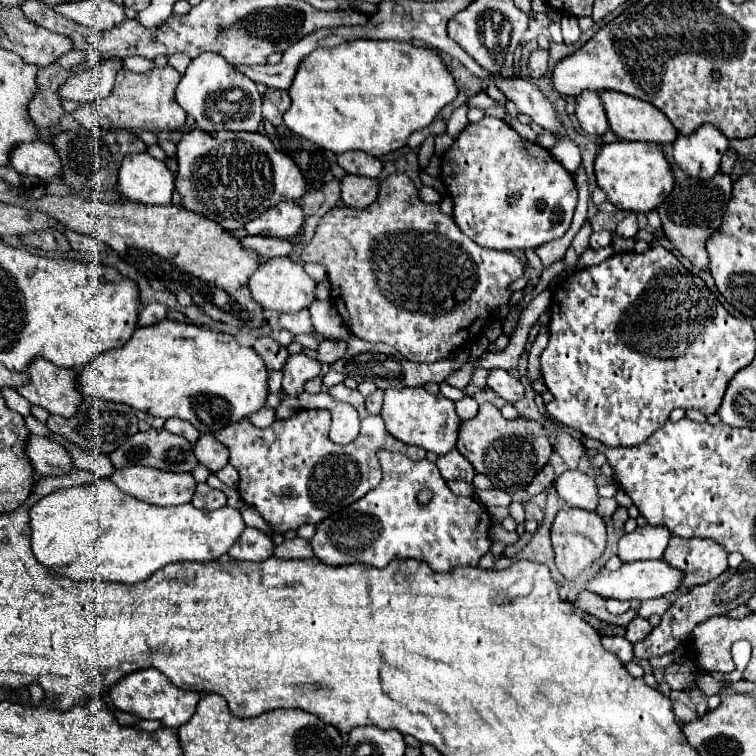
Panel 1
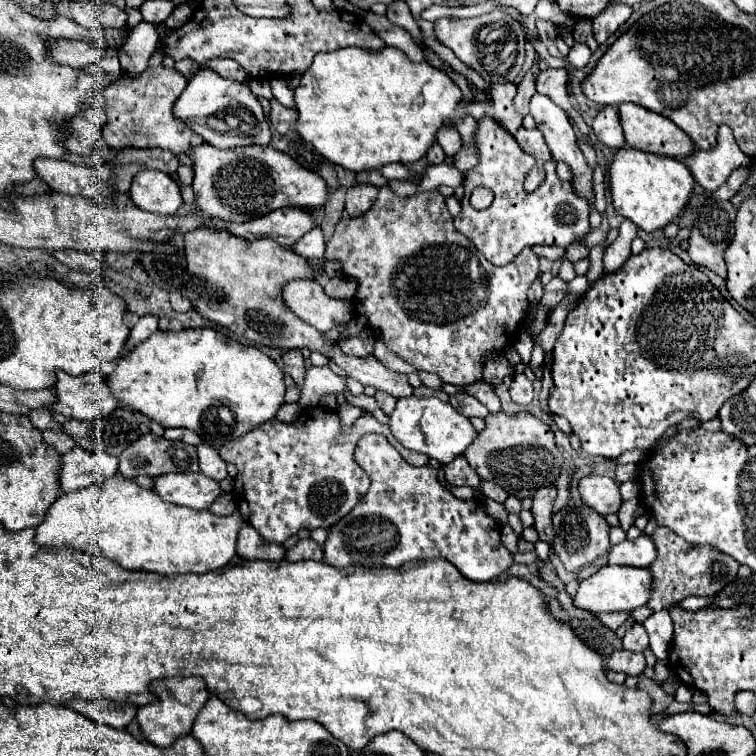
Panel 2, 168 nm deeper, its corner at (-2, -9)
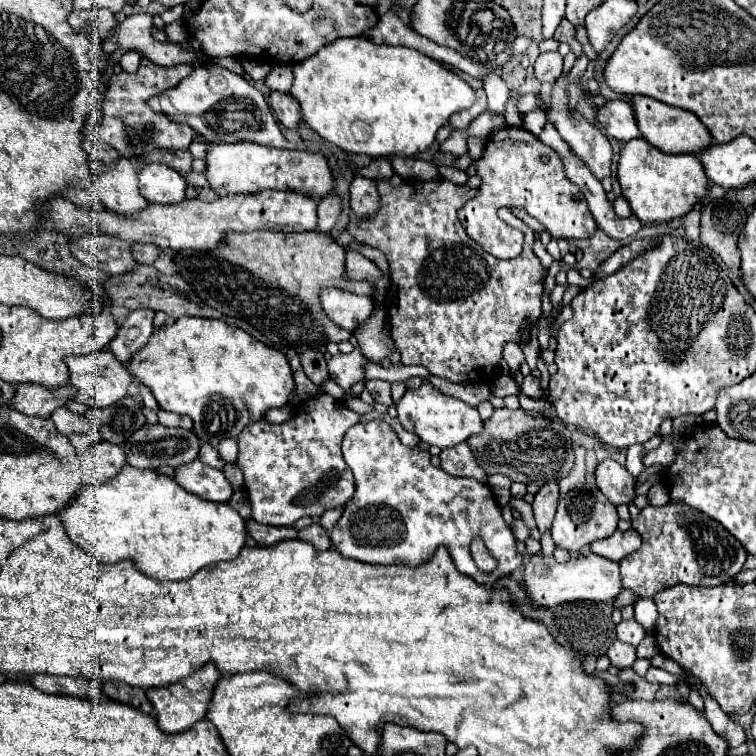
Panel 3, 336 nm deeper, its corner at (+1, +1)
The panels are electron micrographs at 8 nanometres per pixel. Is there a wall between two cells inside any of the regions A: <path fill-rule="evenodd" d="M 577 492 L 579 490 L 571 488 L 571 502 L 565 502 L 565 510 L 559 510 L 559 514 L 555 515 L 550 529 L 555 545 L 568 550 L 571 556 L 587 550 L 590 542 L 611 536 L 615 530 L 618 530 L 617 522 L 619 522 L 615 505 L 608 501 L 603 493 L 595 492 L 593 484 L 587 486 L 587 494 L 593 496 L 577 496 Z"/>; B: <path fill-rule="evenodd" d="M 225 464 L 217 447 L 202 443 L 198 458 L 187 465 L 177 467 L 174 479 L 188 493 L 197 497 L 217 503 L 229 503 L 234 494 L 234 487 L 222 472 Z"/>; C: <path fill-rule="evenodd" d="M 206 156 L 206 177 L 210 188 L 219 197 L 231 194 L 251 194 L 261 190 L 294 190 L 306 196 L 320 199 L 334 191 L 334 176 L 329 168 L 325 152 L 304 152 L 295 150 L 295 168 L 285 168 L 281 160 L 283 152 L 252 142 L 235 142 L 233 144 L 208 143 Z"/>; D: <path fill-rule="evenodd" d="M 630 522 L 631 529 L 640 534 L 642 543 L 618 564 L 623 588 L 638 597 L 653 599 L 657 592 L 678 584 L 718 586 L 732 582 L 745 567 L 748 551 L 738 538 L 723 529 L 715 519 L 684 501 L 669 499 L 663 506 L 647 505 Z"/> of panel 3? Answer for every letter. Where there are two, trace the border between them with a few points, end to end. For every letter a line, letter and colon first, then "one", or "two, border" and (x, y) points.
A: one
B: two, border (198, 456), (202, 461), (221, 470)
C: one
D: one

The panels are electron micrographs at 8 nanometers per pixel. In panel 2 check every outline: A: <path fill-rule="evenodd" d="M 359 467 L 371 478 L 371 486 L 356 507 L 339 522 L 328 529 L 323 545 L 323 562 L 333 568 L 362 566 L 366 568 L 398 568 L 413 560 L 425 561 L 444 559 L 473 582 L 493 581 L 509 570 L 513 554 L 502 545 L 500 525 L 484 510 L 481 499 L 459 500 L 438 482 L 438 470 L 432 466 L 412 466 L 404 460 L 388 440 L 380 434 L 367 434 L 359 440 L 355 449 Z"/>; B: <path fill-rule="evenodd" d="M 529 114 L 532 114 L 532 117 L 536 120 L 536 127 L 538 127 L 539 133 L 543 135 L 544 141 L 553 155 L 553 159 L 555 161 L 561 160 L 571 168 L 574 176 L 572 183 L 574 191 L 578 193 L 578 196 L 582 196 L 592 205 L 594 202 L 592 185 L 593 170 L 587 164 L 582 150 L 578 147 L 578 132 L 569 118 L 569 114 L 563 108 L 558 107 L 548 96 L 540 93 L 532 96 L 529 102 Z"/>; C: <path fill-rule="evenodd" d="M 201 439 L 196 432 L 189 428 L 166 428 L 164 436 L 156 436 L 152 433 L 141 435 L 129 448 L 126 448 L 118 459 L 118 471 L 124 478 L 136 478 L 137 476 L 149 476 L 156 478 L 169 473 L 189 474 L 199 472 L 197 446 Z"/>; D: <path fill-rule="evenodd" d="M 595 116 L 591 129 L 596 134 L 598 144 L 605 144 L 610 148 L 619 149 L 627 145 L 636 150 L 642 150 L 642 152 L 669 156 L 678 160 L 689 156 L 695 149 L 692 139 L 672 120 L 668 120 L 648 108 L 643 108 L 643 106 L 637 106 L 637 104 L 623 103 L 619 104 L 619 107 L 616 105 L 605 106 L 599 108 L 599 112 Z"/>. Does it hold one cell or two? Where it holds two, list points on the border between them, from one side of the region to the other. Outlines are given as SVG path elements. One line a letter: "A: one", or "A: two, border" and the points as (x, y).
A: one
B: one
C: two, border (163, 437), (172, 440), (179, 439), (196, 447)
D: two, border (618, 107), (619, 124), (626, 144)

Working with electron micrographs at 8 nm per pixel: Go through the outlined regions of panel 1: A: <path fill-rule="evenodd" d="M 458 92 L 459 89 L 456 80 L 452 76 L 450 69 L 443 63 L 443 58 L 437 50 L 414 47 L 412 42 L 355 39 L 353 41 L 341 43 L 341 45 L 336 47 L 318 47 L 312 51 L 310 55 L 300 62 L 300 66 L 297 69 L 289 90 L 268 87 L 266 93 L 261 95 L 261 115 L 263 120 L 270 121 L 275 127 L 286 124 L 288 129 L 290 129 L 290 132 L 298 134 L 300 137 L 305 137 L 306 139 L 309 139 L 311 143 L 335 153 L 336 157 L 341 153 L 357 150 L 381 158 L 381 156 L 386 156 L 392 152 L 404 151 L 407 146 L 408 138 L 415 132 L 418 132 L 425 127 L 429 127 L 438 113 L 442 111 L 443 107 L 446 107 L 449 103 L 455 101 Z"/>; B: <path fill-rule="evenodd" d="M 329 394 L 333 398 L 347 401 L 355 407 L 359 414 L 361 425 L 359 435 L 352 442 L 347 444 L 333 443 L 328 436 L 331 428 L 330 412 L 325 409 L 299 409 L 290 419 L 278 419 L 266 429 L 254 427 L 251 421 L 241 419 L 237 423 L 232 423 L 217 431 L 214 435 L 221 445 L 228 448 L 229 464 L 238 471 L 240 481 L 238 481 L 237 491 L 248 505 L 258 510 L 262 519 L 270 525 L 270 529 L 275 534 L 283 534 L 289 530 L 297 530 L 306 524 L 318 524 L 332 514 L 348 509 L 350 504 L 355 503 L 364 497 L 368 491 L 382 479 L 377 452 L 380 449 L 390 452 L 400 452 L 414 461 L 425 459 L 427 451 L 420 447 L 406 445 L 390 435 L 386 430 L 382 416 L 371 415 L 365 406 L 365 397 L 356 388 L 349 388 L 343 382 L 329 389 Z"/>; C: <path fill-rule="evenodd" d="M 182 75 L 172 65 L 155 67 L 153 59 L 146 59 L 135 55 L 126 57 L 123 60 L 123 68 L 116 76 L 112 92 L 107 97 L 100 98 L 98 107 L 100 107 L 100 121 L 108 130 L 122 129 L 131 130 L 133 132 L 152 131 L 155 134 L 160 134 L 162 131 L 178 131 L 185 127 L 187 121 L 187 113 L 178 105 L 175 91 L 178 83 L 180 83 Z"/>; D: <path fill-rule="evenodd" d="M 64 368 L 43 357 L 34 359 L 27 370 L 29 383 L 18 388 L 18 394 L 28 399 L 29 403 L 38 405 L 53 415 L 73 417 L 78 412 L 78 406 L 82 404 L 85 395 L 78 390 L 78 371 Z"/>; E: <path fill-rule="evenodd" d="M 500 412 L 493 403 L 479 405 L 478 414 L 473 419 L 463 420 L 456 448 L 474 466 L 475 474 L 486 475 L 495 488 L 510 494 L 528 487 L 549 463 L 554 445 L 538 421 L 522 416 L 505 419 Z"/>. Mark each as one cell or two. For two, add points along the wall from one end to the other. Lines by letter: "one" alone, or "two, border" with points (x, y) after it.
A: two, border (289, 90), (291, 102), (283, 113), (283, 123)
B: one
C: two, border (155, 67), (143, 72), (133, 72), (128, 68), (122, 68)
D: one
E: one

